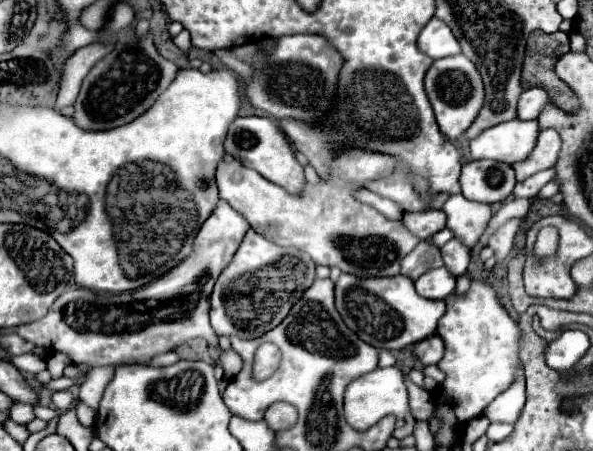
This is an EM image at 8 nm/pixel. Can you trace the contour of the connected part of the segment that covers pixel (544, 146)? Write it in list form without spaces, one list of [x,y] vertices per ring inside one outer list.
[[[546,129],[538,135],[536,147],[532,149],[530,157],[526,161],[520,161],[518,165],[512,165],[516,171],[516,179],[528,179],[538,171],[550,169],[556,163],[560,151],[560,137],[554,129]]]

